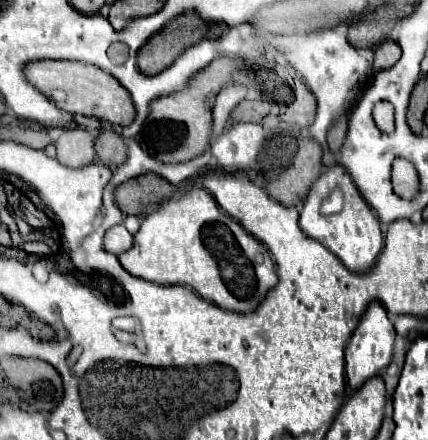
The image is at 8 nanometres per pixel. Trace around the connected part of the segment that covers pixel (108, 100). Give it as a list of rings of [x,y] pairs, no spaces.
[[[43,59],[43,61],[27,63],[23,73],[33,87],[37,87],[47,99],[55,101],[55,105],[63,111],[93,115],[97,119],[111,121],[113,125],[129,125],[135,117],[135,107],[127,91],[119,85],[119,81],[113,75],[109,75],[107,71],[101,71],[95,65],[87,65],[79,61],[65,61],[65,59],[63,61]]]

